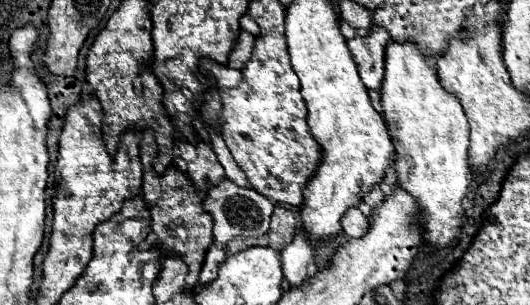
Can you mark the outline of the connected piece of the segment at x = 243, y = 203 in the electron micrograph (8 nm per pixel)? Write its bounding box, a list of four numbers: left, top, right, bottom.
[205,176,275,242]

